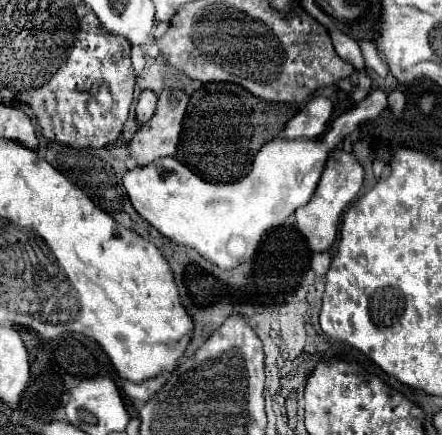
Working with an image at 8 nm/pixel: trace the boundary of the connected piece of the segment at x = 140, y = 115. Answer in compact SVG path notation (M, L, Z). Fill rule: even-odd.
M142 90L138 104L136 104L136 118L140 124L144 124L146 120L152 118L154 108L156 108L156 100L158 100L158 96L152 90Z

